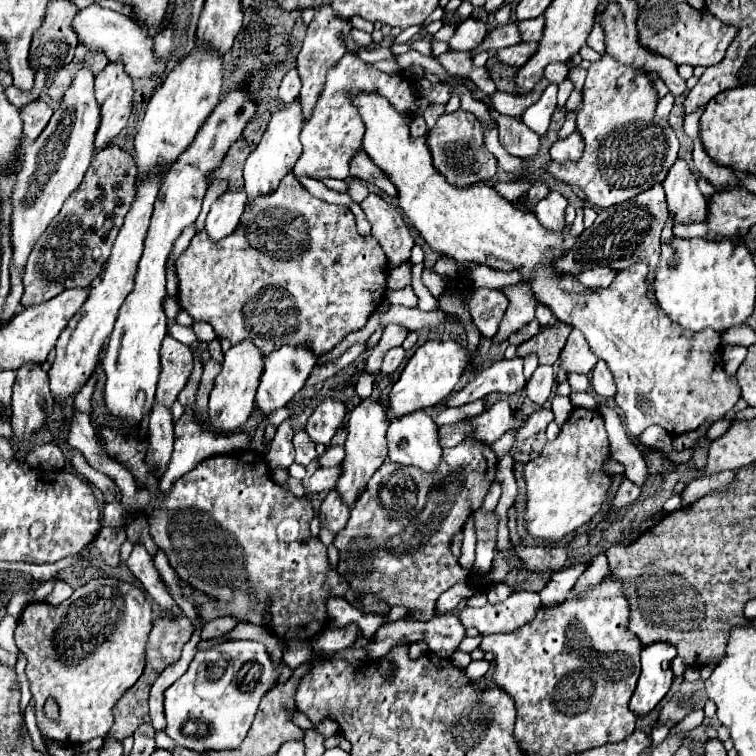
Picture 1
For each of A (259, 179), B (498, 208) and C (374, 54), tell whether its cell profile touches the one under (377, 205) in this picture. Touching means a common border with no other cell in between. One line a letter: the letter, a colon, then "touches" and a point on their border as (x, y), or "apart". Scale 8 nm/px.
A: apart
B: touches (406, 219)
C: apart

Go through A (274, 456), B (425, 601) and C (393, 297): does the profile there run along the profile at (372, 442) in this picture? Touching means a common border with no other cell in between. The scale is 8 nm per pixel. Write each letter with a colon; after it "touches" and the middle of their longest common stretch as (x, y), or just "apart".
A: apart
B: touches (368, 481)
C: apart

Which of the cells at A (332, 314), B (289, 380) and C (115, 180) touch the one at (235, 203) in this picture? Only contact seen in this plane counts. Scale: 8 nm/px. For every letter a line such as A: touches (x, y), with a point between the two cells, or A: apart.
A: touches (231, 232)
B: apart
C: apart

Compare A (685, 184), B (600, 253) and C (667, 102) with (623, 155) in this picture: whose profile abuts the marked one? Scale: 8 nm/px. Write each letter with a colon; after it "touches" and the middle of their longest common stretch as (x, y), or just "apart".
A: touches (668, 171)
B: touches (632, 198)
C: touches (657, 114)

